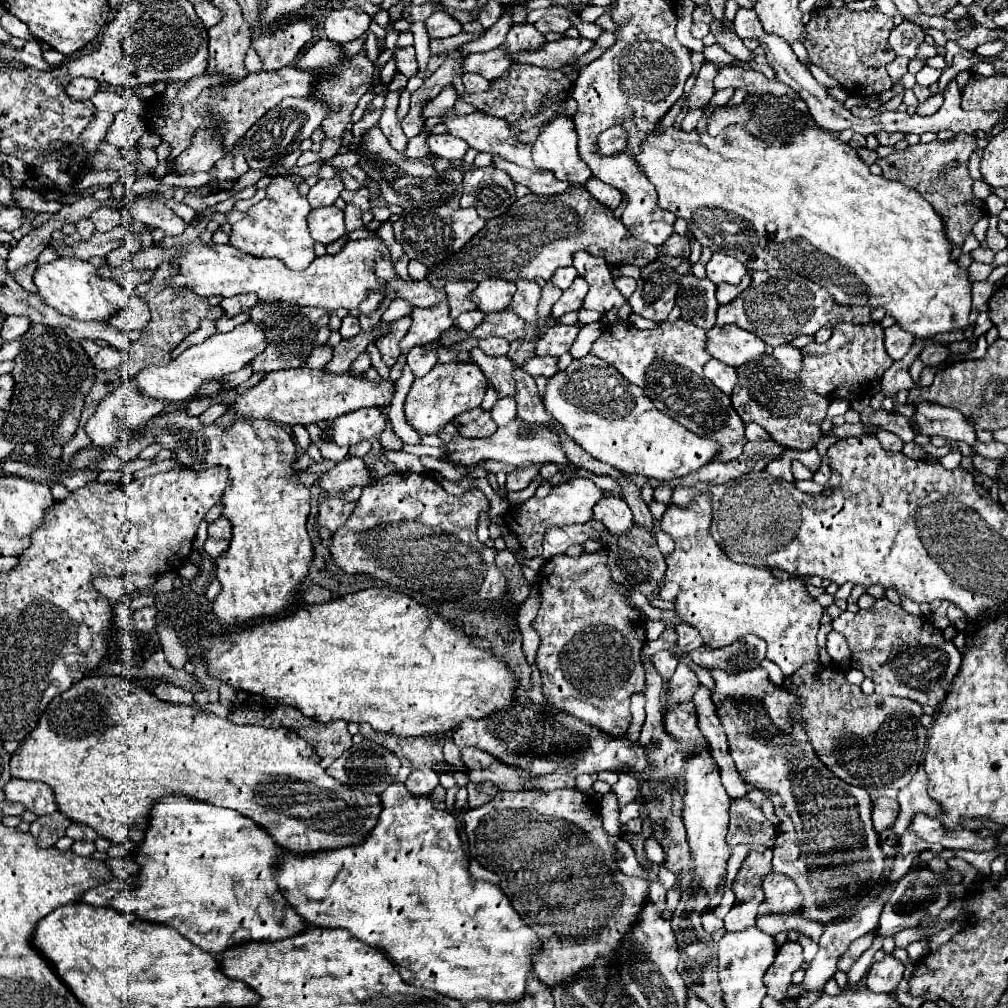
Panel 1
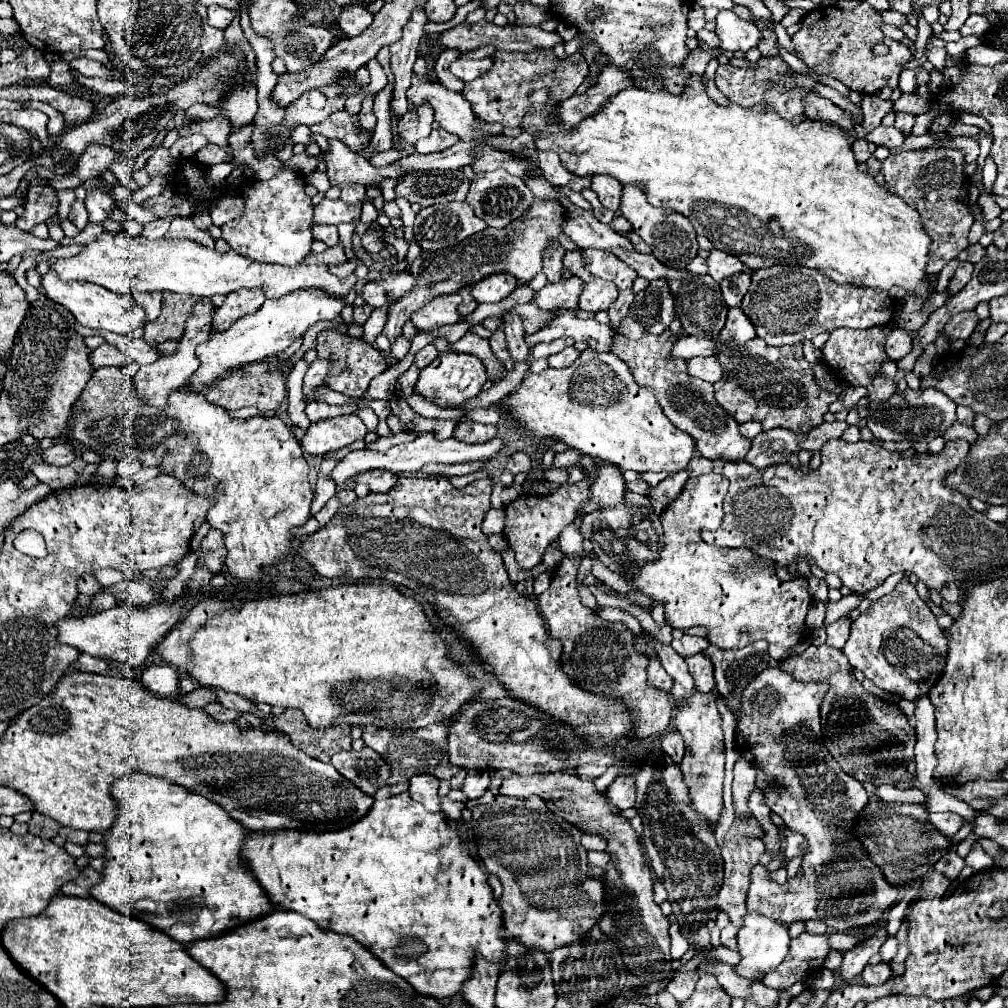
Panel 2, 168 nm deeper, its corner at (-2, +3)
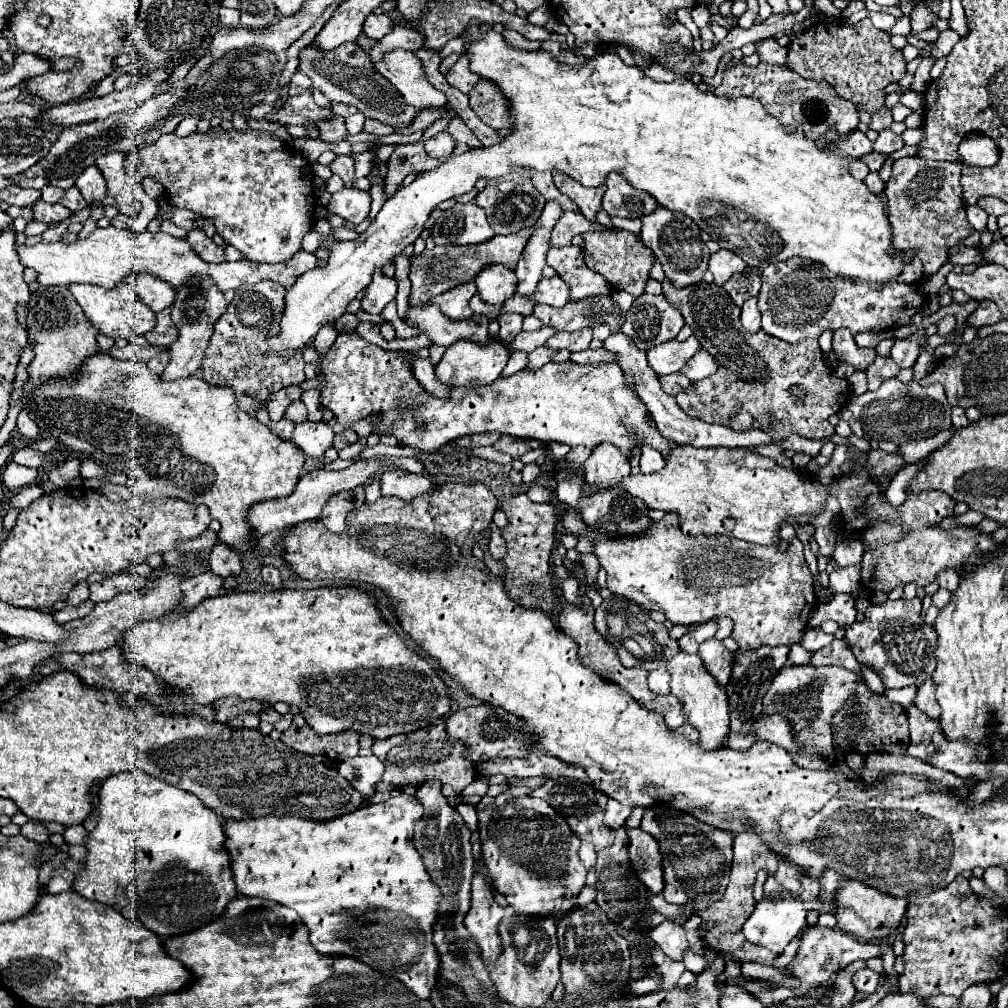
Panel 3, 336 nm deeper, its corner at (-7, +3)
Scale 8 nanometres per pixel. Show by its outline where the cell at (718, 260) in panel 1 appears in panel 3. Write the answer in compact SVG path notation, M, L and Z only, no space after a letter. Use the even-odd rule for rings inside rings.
M719 249L709 259L709 271L715 277L715 285L725 285L725 281L729 281L735 273L741 273L743 269L745 261L727 249Z

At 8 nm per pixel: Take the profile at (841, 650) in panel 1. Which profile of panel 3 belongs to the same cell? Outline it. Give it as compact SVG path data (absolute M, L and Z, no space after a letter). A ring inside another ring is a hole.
M837 593L829 603L819 603L815 607L815 617L827 617L839 623L841 629L849 627L849 623L855 623L855 599L847 593Z

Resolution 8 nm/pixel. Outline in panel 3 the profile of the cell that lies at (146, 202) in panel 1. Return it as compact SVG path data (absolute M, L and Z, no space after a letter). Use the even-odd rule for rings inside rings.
M193 229L187 233L187 241L189 245L199 253L201 259L209 261L209 263L223 263L225 261L225 255L223 255L223 249L219 245L213 243L211 237L207 237L201 229Z

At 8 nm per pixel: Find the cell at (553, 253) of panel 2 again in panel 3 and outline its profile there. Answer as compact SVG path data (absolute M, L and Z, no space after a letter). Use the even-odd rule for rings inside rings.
M565 211L559 221L555 223L553 231L551 231L551 247L565 247L571 245L571 237L577 233L587 233L587 231L611 231L615 227L605 227L605 225L593 225L591 221L587 221L583 215L575 213L575 211Z

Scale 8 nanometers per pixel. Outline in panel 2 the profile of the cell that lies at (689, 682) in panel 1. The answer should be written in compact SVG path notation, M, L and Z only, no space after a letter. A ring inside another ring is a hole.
M698 653L698 655L692 655L692 657L686 657L686 663L688 663L688 669L690 669L690 675L694 677L696 689L702 689L702 693L710 693L716 687L712 661L706 655L702 657L702 653Z

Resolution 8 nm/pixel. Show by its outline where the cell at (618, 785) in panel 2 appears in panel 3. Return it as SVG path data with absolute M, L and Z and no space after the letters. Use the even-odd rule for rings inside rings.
M609 799L607 807L605 807L605 825L611 827L611 829L625 827L625 821L631 815L631 809L633 807L627 807L627 805L621 805L619 801Z

